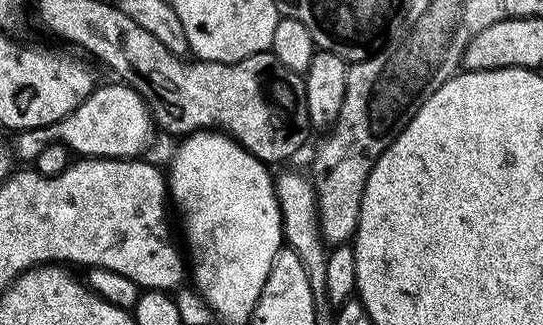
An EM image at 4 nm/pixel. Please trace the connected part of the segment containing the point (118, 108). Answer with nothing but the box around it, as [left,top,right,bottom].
[16,83,152,163]

